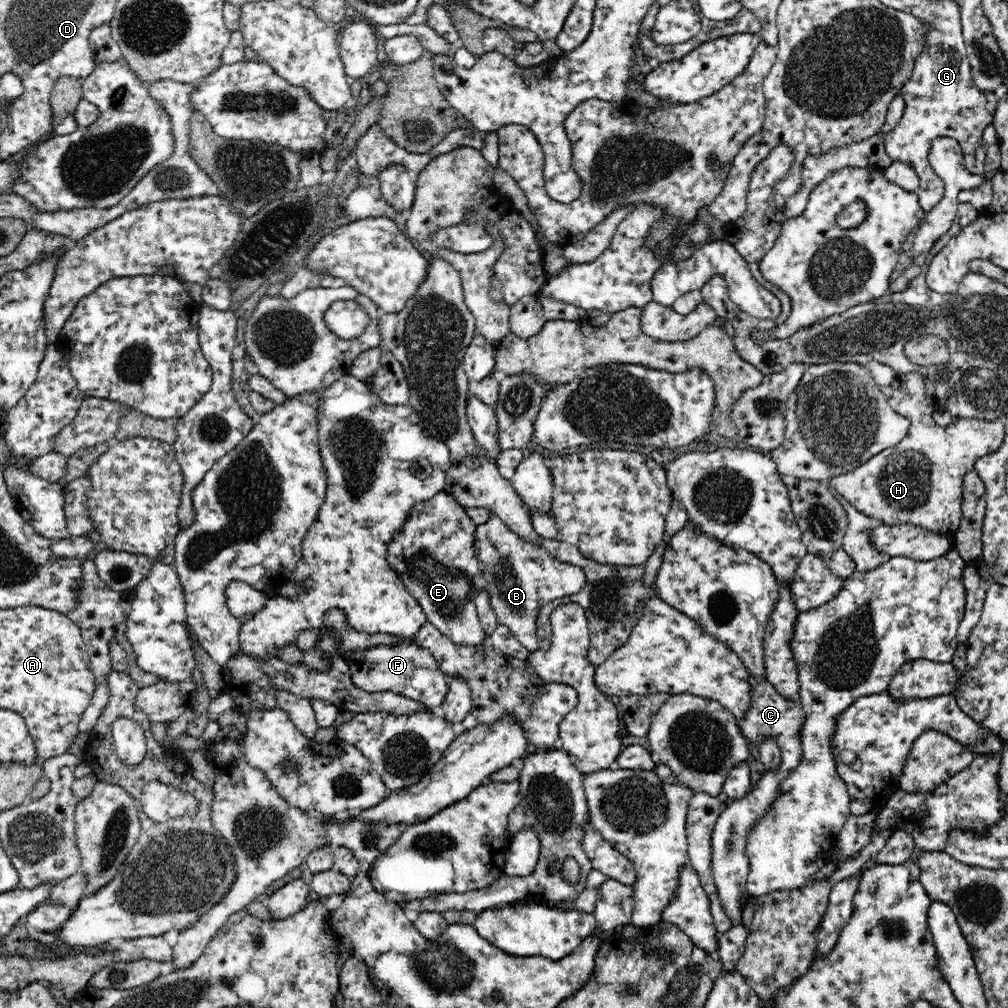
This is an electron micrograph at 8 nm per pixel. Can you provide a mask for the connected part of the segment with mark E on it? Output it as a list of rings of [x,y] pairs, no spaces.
[[[442,491],[426,502],[413,506],[402,530],[390,540],[386,552],[390,567],[396,571],[406,590],[418,601],[427,622],[433,624],[454,644],[462,646],[482,646],[489,643],[488,636],[480,626],[475,605],[475,598],[479,590],[484,587],[476,545],[474,545],[476,528],[476,523],[468,516],[466,509],[454,496]]]

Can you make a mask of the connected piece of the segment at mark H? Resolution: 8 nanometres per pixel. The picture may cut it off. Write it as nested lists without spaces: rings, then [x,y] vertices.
[[[920,373],[896,374],[894,383],[881,387],[890,408],[905,416],[910,421],[908,434],[894,447],[872,456],[864,464],[858,465],[852,472],[835,476],[828,480],[829,488],[835,490],[847,500],[858,512],[879,520],[880,524],[899,525],[914,524],[930,532],[951,535],[956,532],[962,516],[962,483],[968,471],[974,471],[974,463],[978,457],[997,452],[1002,447],[1005,424],[1000,419],[991,421],[976,418],[955,418],[952,424],[938,426],[933,419],[932,407],[924,398],[924,379]]]

